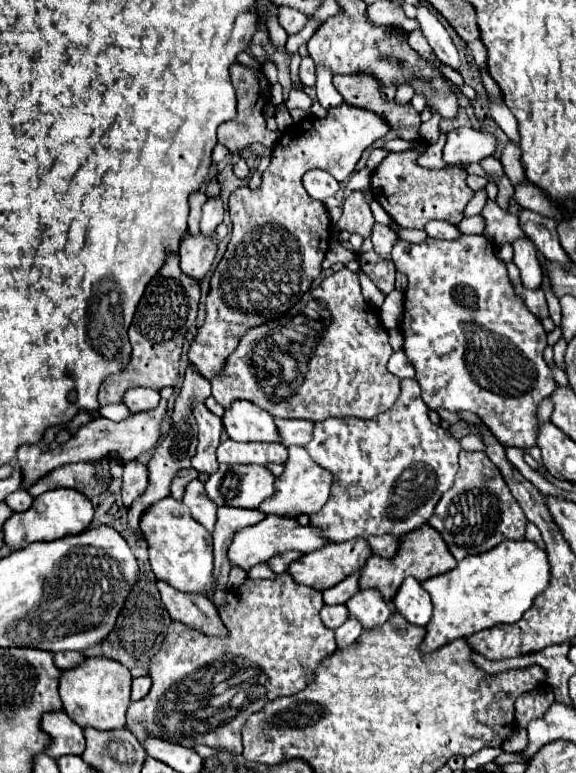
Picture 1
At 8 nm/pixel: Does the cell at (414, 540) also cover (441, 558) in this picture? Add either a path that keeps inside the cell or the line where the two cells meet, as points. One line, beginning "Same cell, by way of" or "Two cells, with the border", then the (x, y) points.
Same cell, by way of (424, 561)

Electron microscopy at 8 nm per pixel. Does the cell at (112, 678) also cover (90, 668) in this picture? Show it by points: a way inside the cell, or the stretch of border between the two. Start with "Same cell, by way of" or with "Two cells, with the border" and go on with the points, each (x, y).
Same cell, by way of (99, 667)

